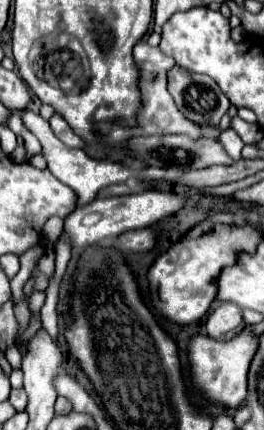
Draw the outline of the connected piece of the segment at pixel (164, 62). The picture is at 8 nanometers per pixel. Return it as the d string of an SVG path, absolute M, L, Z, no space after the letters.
M141 41L141 43L137 43L135 45L135 49L133 49L133 53L135 53L135 61L139 63L139 67L141 67L141 81L139 81L139 89L141 89L141 93L143 93L143 107L141 107L141 113L139 113L139 127L133 127L131 131L127 131L127 129L123 129L123 127L117 127L115 123L101 123L99 125L99 129L101 129L101 133L103 133L103 139L107 141L107 143L123 143L123 141L127 141L131 135L167 135L167 133L185 133L185 135L189 135L189 137L193 137L193 139L197 139L197 137L201 137L201 135L205 135L205 133L209 133L211 137L217 137L219 135L219 129L217 127L197 127L197 125L193 125L191 121L187 121L179 111L177 111L177 107L175 107L175 101L173 101L173 97L169 95L169 91L167 91L167 71L175 65L175 59L173 57L167 57L167 55L163 55L161 53L161 49L159 47L149 47L145 41Z

